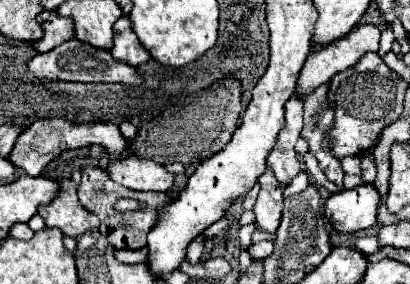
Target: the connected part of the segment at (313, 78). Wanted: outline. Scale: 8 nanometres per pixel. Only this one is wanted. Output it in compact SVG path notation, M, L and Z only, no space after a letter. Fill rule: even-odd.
M357 24L349 36L337 40L337 44L329 44L329 48L321 48L321 52L313 50L299 74L297 94L303 98L313 92L313 88L331 80L337 72L353 66L365 52L379 50L379 28L373 24Z

